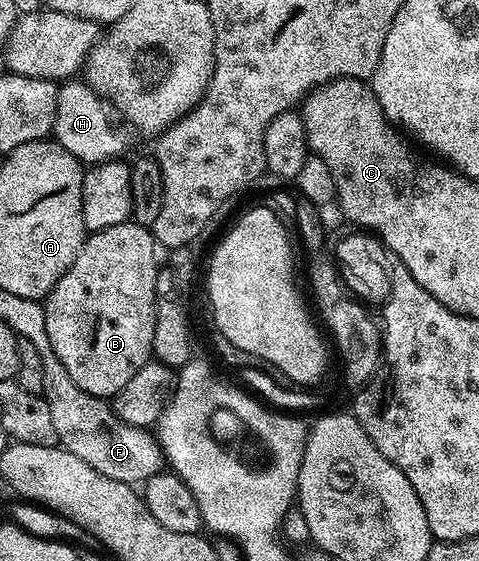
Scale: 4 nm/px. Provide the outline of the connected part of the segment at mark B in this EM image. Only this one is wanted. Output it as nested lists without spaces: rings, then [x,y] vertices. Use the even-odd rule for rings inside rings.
[[[134,221],[90,232],[71,268],[47,294],[43,303],[45,333],[49,333],[53,350],[68,369],[70,377],[87,394],[110,400],[118,391],[125,389],[129,381],[133,381],[137,369],[152,362],[157,314],[155,286],[159,283],[159,263],[155,260],[155,251],[154,234]]]

